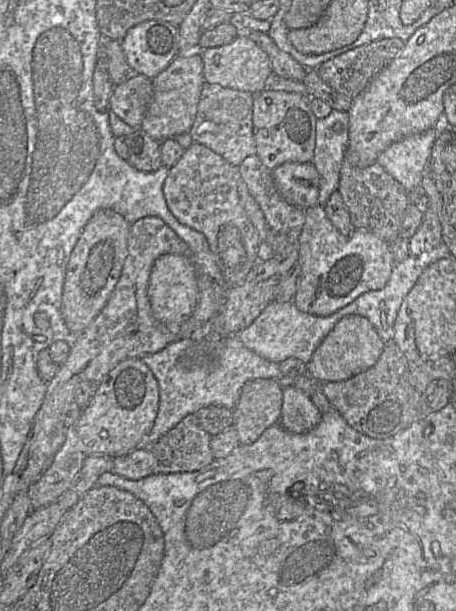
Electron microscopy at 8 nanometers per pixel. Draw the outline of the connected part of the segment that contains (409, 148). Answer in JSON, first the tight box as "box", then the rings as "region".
{"box":[376,127,440,193],"region":[[[440,127],[403,138],[382,151],[376,162],[410,193],[421,190],[423,172],[428,168],[431,148]]]}

